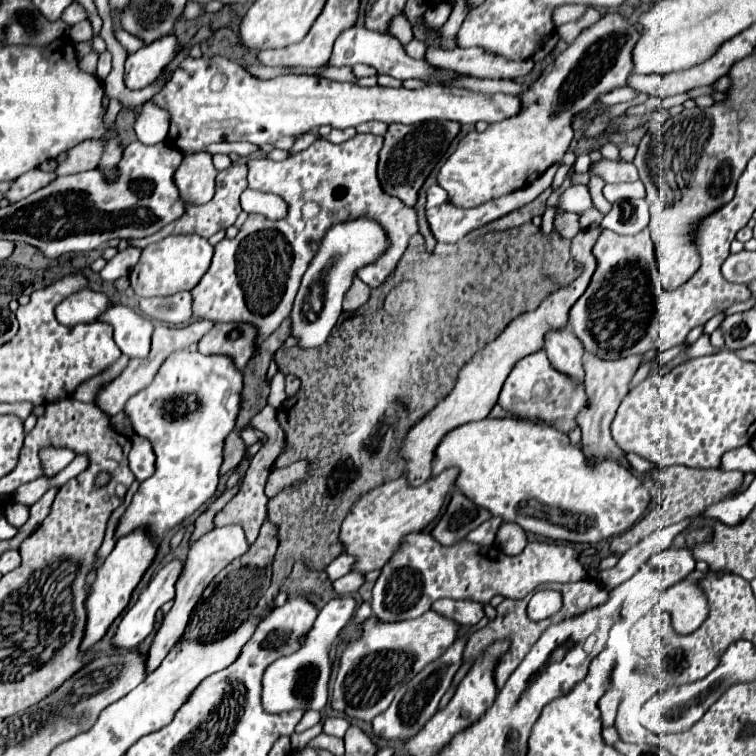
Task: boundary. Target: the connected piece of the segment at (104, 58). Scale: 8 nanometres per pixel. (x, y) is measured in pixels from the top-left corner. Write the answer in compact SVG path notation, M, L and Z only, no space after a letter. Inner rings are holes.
M108 50L100 52L98 56L100 56L100 58L98 58L98 72L96 72L96 76L98 76L100 80L104 80L104 78L108 76L110 68L112 68L112 56L110 56Z

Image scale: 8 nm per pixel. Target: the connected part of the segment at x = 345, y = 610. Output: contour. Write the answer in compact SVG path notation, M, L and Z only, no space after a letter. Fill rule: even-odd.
M338 596L330 600L318 614L312 630L306 634L302 646L278 660L274 660L262 676L262 706L268 714L292 712L292 710L322 710L328 700L328 680L332 672L330 648L338 638L338 632L348 624L356 602L352 596Z

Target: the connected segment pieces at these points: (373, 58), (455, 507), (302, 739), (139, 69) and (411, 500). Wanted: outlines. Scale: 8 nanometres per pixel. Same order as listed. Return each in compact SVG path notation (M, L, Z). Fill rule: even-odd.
M352 26L350 30L344 30L336 38L334 50L332 50L332 58L330 58L330 66L354 66L358 62L374 66L378 70L378 74L390 74L390 76L400 78L400 80L428 78L430 76L430 68L428 68L426 60L410 58L396 36L380 34L380 32L368 30L364 26Z
M454 492L450 504L446 506L442 518L430 532L440 544L452 546L468 536L470 530L478 528L482 522L486 522L492 514L484 508L478 508L474 502L470 502L462 492Z
M316 724L316 726L312 726L310 730L306 730L306 732L302 733L293 733L290 736L290 743L293 750L301 750L305 747L312 738L316 738L318 734L322 732L322 724Z
M170 34L130 54L126 58L126 74L124 74L126 86L132 90L150 86L162 74L162 70L178 56L178 50L180 50L178 38Z
M454 468L444 470L440 476L426 480L418 488L408 486L406 478L400 476L394 482L386 482L370 490L370 494L364 494L352 506L340 530L340 542L344 546L344 554L350 554L356 558L356 562L352 564L352 570L360 574L380 570L390 560L390 556L398 548L404 534L426 528L438 516L446 494L454 490L456 474L458 470Z

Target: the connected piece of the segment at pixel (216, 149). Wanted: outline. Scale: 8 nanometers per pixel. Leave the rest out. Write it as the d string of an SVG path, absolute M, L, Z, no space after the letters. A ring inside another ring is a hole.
M221 142L211 144L204 152L213 155L215 153L231 154L236 153L240 157L248 156L259 150L259 146L249 142Z

